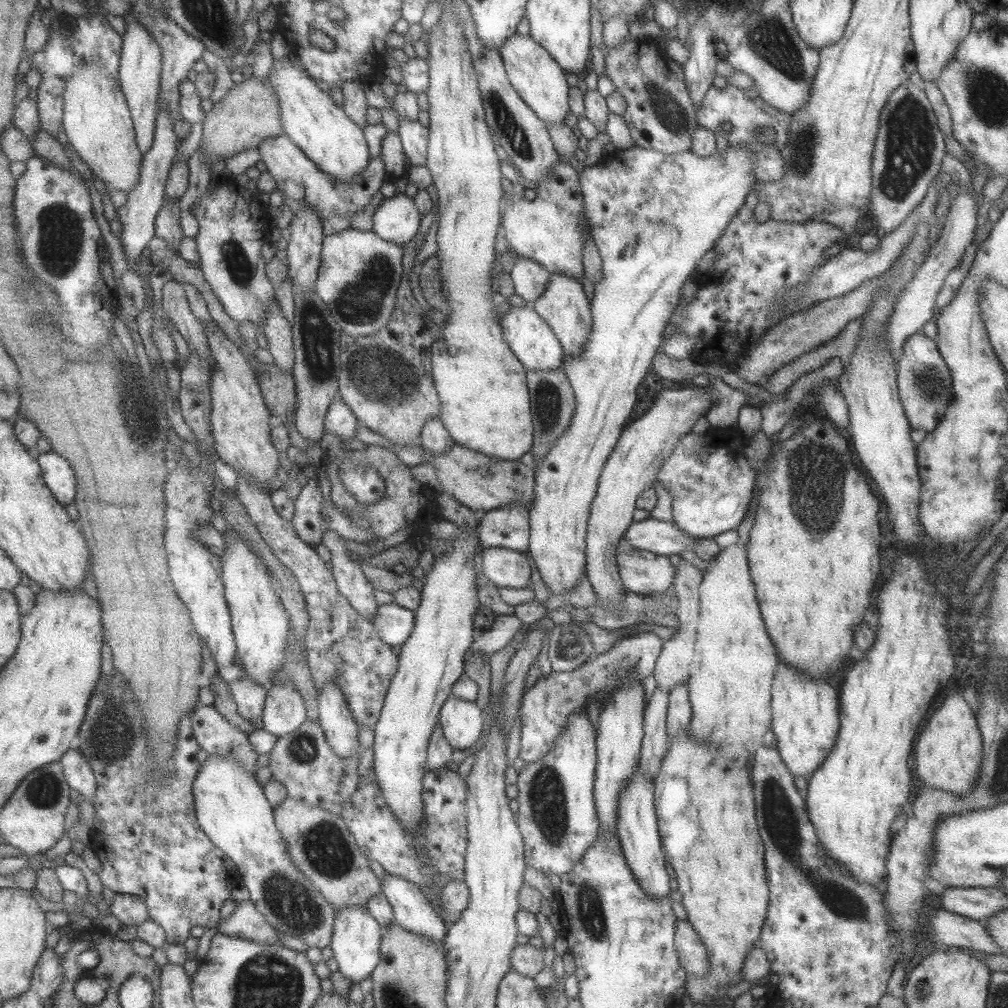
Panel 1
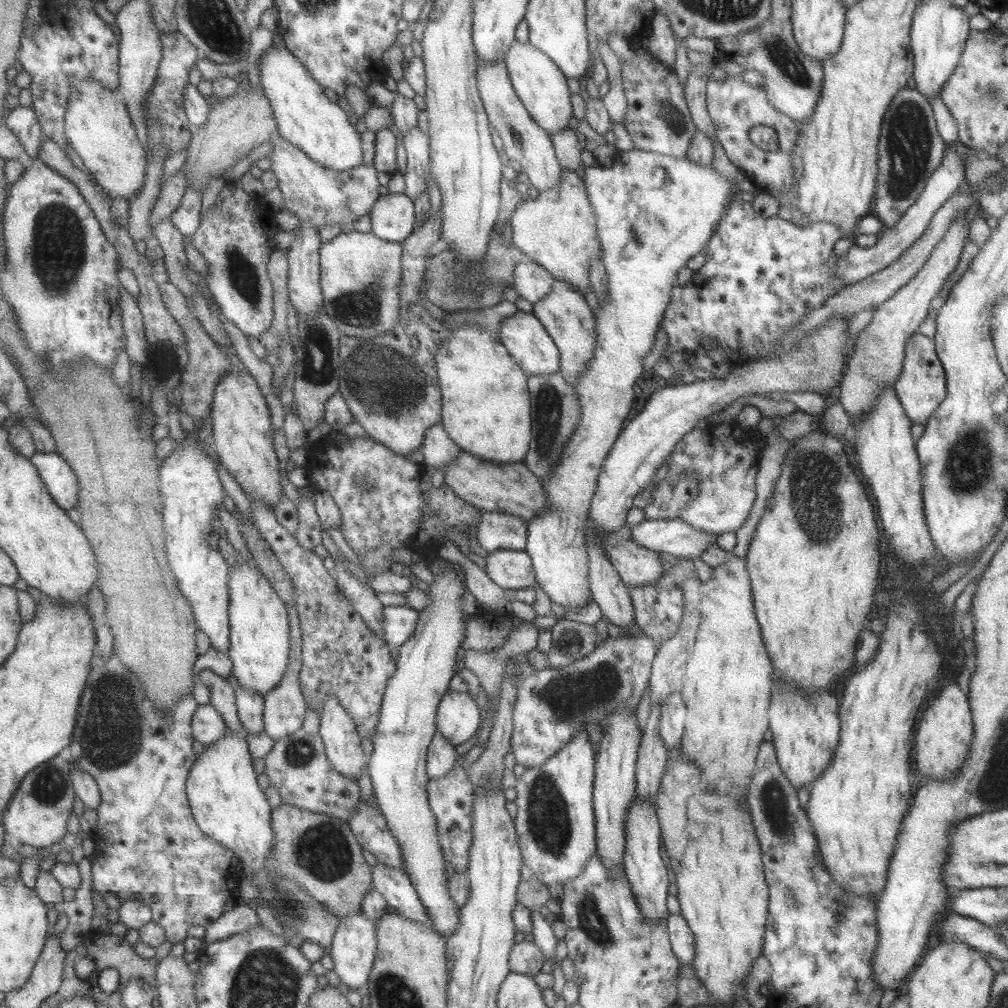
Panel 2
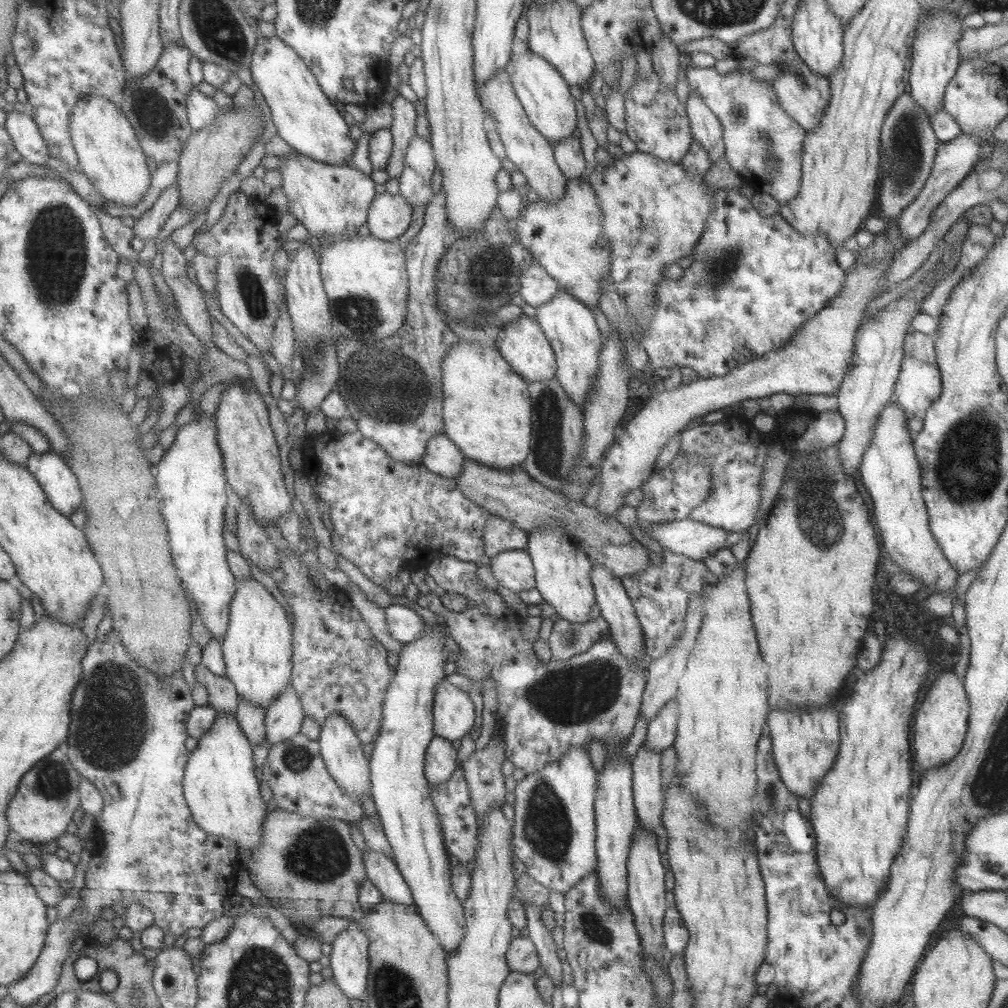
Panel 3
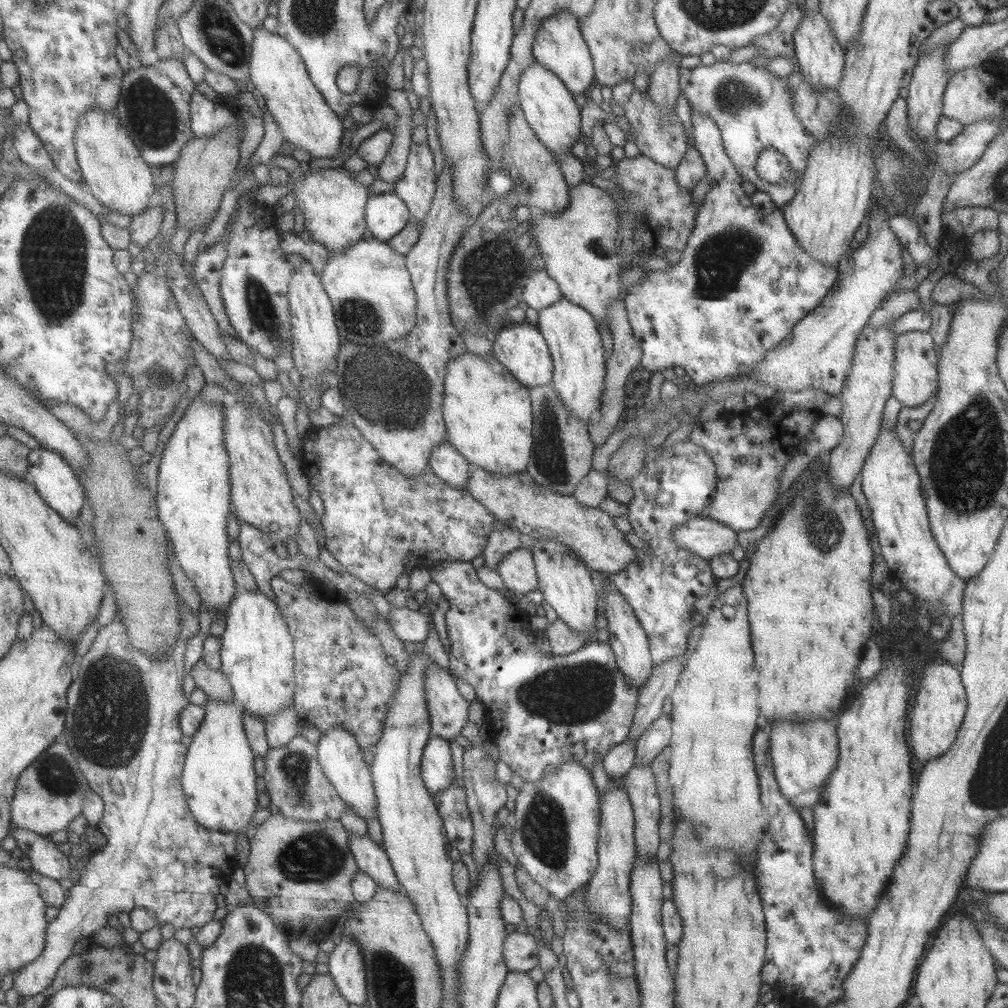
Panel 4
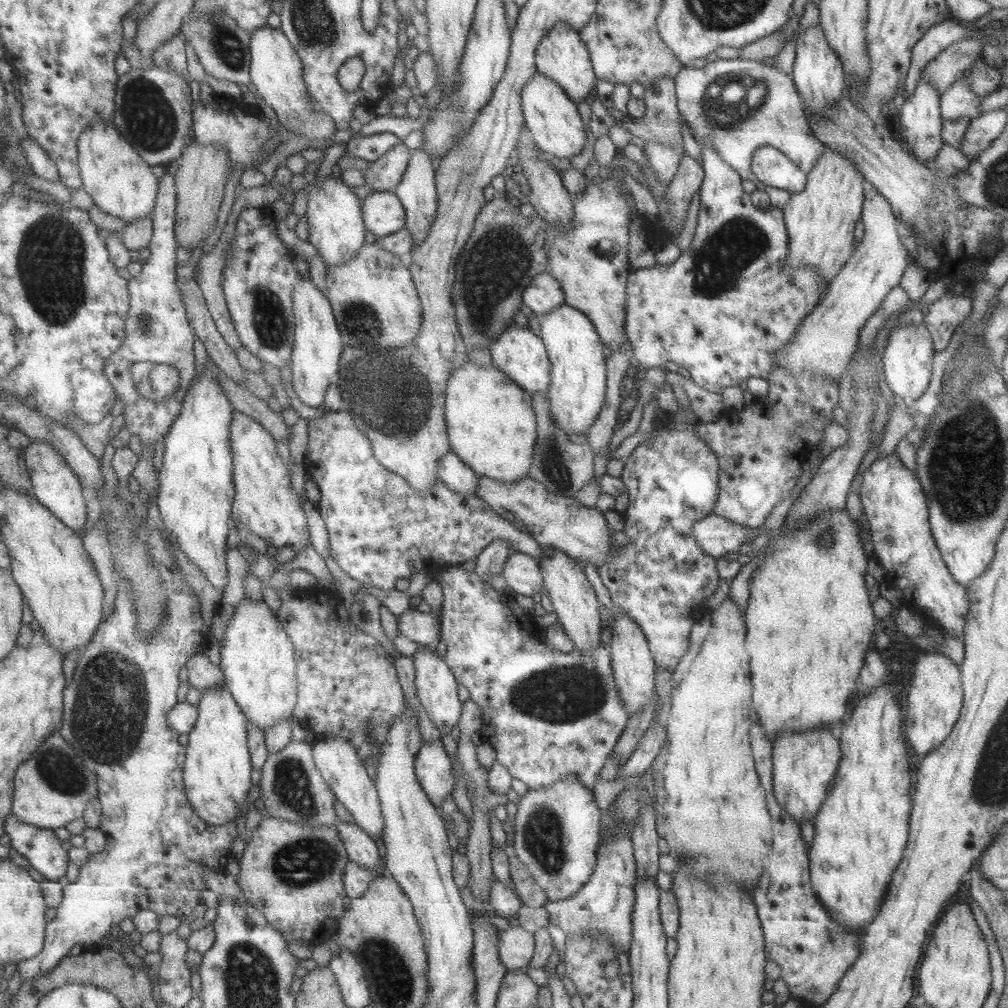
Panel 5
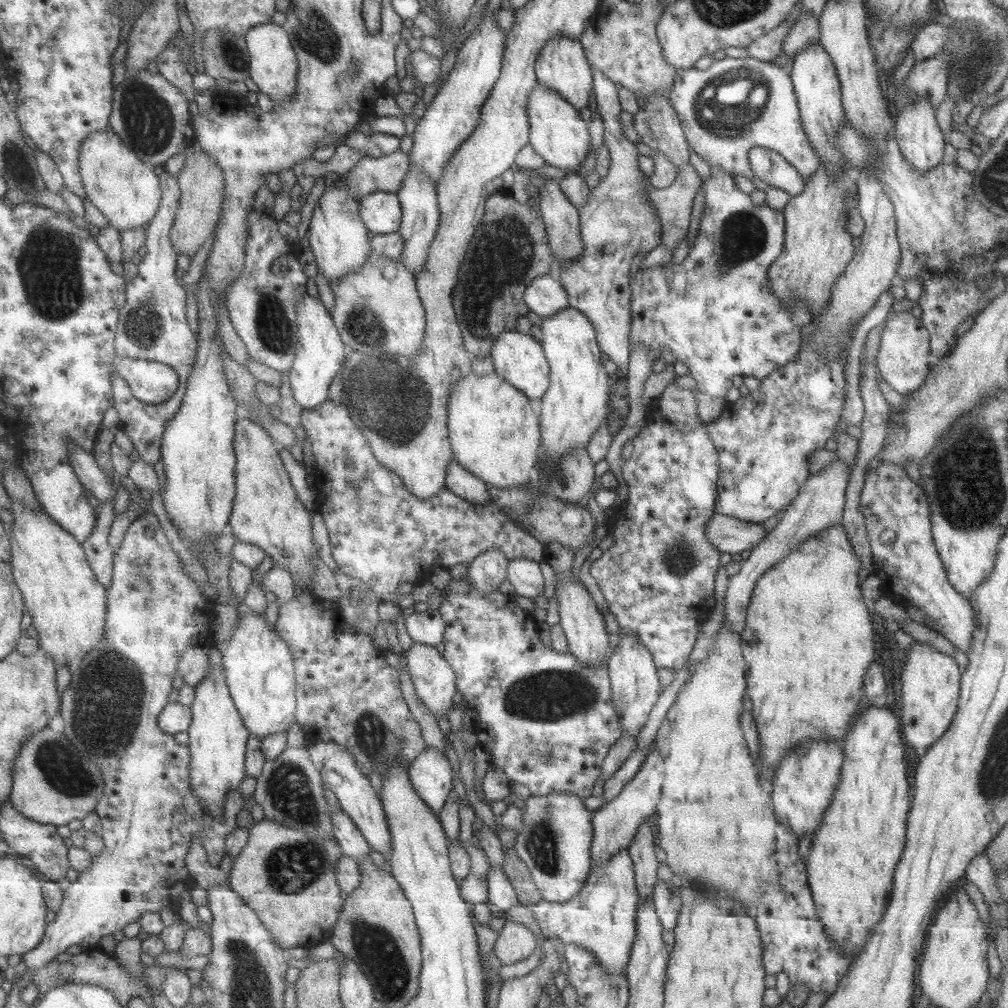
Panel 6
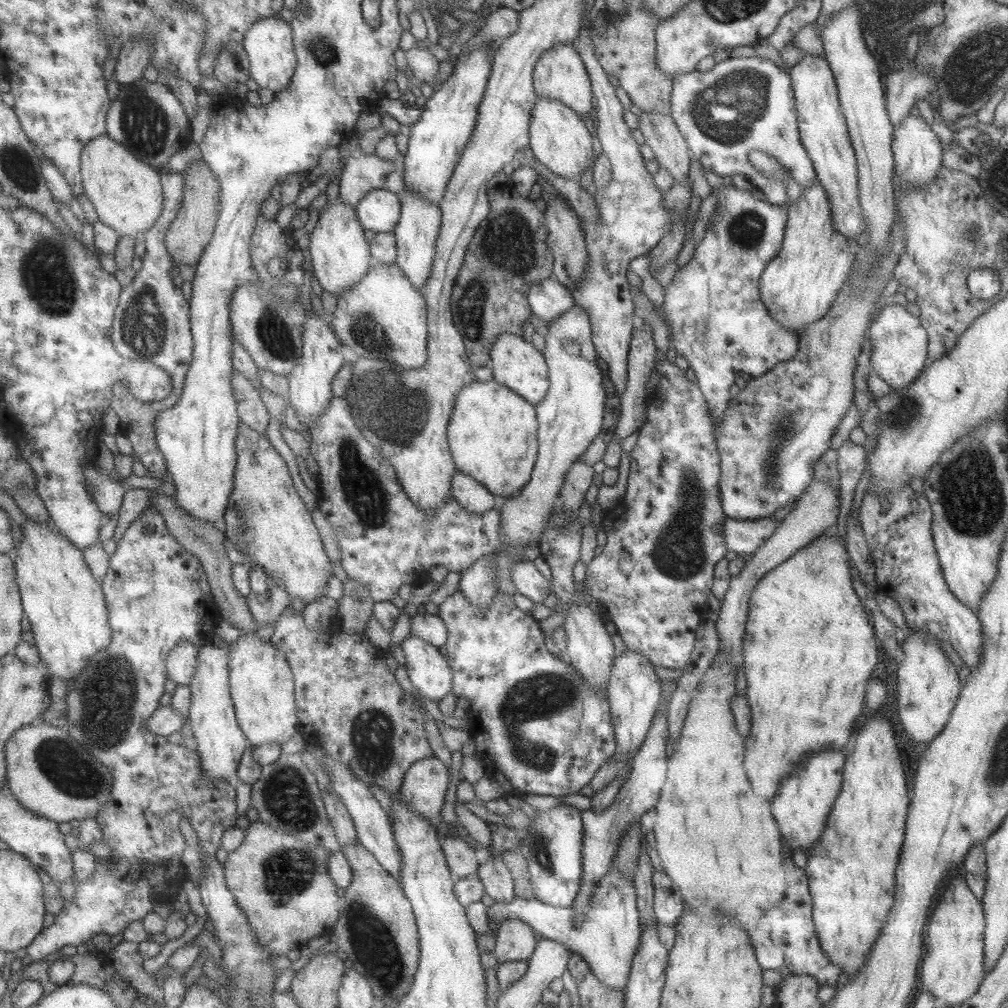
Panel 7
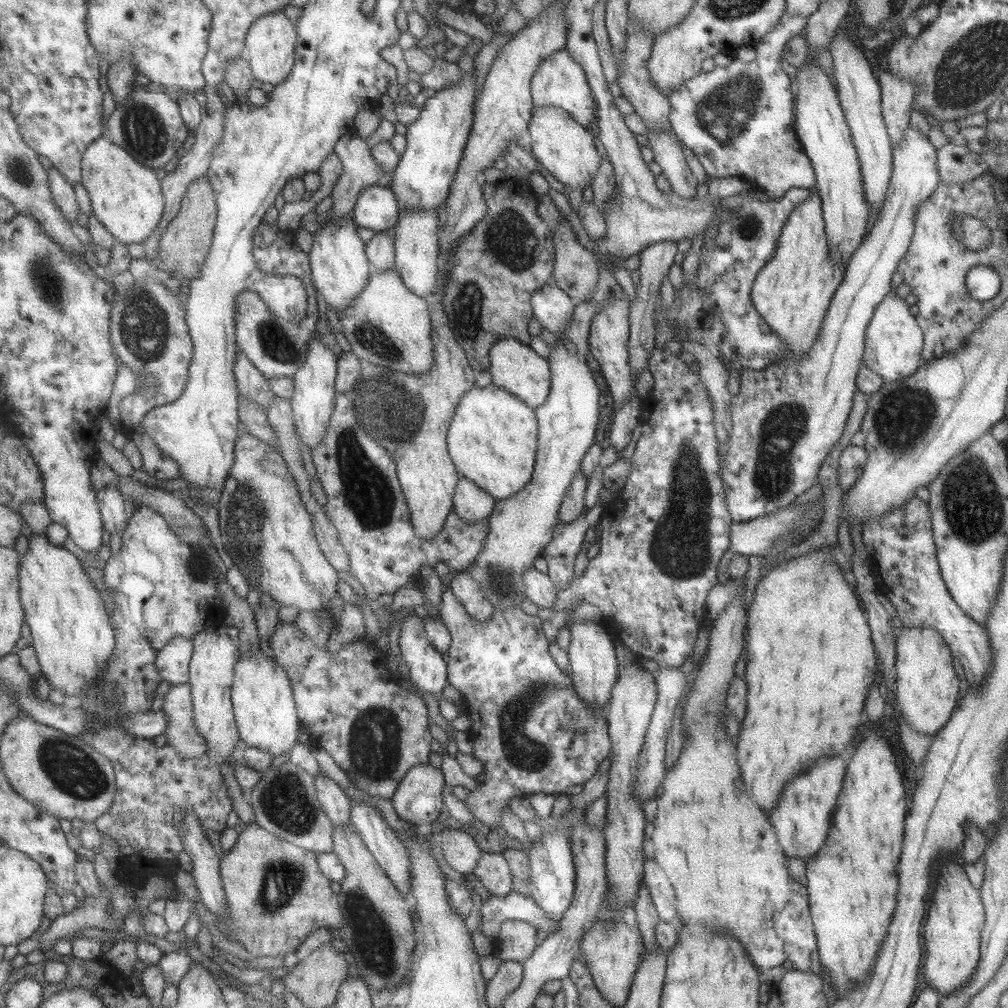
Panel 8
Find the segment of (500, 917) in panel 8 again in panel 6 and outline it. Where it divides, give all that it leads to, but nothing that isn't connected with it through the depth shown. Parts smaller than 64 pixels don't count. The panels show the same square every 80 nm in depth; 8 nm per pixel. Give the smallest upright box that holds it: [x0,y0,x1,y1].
[524,849,638,974]

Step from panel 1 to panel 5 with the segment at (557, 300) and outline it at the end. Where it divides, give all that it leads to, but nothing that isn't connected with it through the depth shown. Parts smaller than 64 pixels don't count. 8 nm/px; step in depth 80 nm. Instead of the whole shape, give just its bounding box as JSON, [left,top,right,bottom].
[539,305,606,434]

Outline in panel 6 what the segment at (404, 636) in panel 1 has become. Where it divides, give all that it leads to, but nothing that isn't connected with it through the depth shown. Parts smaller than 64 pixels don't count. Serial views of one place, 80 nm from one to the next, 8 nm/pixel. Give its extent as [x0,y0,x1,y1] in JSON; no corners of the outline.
[404,609,444,646]

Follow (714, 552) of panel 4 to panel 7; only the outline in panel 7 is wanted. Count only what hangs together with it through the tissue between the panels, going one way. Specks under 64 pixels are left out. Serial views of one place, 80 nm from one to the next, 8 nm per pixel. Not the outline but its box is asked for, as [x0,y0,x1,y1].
[721,515,779,555]

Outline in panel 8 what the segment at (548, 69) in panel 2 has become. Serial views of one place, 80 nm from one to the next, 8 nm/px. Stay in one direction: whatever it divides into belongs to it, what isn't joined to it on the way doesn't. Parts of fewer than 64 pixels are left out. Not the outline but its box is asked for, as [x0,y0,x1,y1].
[527,107,602,190]

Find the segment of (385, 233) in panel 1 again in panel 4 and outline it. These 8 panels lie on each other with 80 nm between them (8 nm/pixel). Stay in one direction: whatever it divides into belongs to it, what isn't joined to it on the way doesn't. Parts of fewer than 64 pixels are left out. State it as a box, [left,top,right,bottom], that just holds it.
[366,192,410,241]

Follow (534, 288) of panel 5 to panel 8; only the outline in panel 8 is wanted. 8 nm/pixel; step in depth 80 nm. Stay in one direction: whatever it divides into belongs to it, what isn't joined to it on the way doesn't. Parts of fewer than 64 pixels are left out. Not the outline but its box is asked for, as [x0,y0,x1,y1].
[530,282,574,335]

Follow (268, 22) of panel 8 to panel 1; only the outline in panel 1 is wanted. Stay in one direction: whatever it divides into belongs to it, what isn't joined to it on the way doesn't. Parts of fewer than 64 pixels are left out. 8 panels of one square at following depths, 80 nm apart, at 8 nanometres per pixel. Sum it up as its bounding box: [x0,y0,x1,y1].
[270,58,372,181]

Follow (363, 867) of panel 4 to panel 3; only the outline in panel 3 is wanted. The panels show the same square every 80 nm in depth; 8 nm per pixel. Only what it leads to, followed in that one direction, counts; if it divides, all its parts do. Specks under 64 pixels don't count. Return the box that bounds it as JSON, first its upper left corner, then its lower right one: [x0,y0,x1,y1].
[364,848,414,906]

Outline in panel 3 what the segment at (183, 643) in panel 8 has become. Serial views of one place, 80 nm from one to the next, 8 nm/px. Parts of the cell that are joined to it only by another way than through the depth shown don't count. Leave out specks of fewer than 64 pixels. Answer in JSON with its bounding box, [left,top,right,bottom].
[195,662,241,716]

